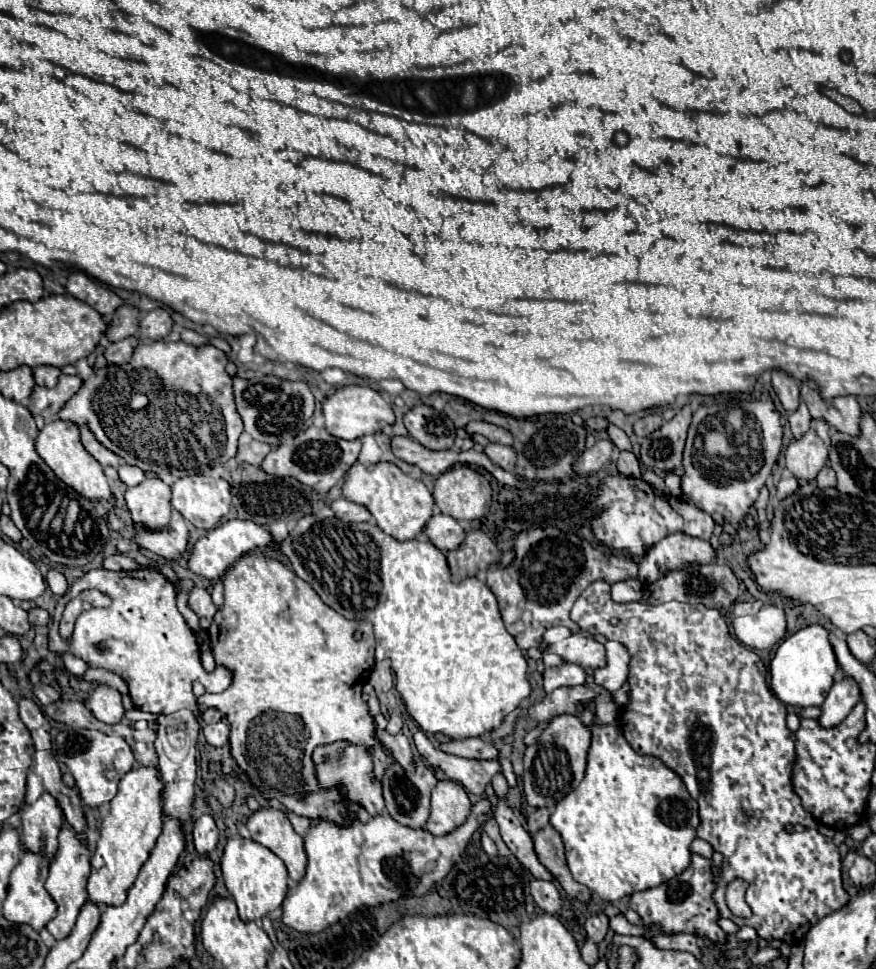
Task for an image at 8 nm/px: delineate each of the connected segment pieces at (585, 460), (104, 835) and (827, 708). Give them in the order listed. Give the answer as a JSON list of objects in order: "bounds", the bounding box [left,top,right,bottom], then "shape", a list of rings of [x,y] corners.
[{"bounds":[574,439,614,475],"shape":[[[600,439],[596,441],[596,445],[592,449],[586,449],[574,463],[574,469],[578,475],[590,475],[594,471],[600,471],[602,467],[606,467],[612,459],[612,451],[614,451],[614,443],[610,439]]]},{"bounds":[88,767,162,905],"shape":[[[158,767],[130,769],[122,781],[118,795],[110,801],[110,813],[102,821],[100,839],[92,855],[92,873],[88,879],[88,895],[92,903],[122,905],[128,889],[134,885],[142,865],[148,861],[162,831],[162,777]]]},{"bounds":[820,677,860,727],"shape":[[[844,677],[842,681],[834,683],[822,705],[820,725],[822,727],[838,725],[840,721],[846,719],[846,715],[854,709],[858,701],[860,693],[858,693],[858,681],[854,681],[854,677]]]}]

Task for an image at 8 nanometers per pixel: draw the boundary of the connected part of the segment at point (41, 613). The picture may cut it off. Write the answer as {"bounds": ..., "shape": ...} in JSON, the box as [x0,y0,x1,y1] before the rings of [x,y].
{"bounds":[28,607,50,625],"shape":[[[34,607],[28,611],[30,615],[30,623],[32,625],[48,625],[50,623],[50,615],[46,609],[40,609],[40,607]]]}

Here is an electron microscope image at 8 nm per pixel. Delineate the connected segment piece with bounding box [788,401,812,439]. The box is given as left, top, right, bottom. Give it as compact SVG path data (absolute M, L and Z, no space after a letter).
M802 401L800 407L798 407L794 413L790 413L790 417L788 417L794 439L802 437L802 435L808 431L808 427L810 427L810 419L812 419L812 417L810 417L810 411L806 409L806 403Z

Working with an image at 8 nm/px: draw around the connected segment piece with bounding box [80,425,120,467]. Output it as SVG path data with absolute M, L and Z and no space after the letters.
M86 425L80 427L80 437L82 437L82 445L84 449L102 465L110 465L110 467L118 467L120 465L120 457L116 453L110 453L110 449L106 449L96 437L94 433L90 433L90 429L86 429Z

